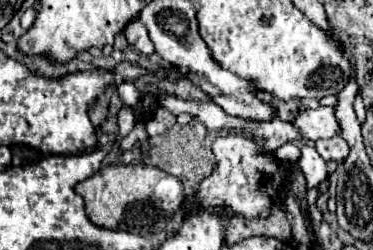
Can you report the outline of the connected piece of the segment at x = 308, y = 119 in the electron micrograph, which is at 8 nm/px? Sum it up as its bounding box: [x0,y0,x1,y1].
[293,106,341,142]

